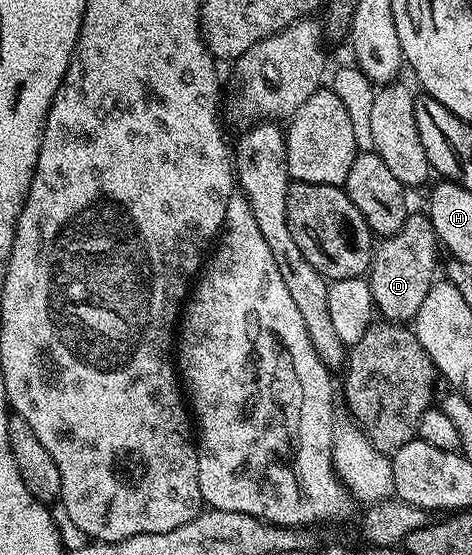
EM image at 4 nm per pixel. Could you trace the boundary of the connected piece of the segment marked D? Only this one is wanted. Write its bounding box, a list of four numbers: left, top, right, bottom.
[368,214,440,322]

